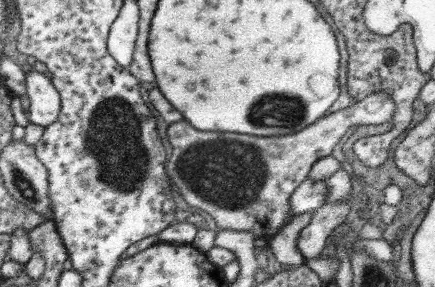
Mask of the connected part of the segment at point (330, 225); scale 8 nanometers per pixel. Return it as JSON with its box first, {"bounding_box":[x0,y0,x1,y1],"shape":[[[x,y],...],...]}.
{"bounding_box":[297,202,351,259],"shape":[[[333,202],[333,205],[321,207],[313,213],[313,221],[299,235],[297,247],[306,259],[321,259],[329,251],[328,239],[334,233],[333,229],[347,219],[351,213],[349,207]]]}

